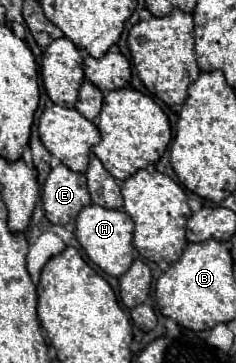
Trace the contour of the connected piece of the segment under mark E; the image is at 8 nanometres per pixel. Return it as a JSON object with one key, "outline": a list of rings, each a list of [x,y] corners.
{"outline":[[[65,165],[51,169],[43,185],[43,207],[53,225],[73,223],[77,213],[89,203],[91,197],[83,173],[75,173]]]}

